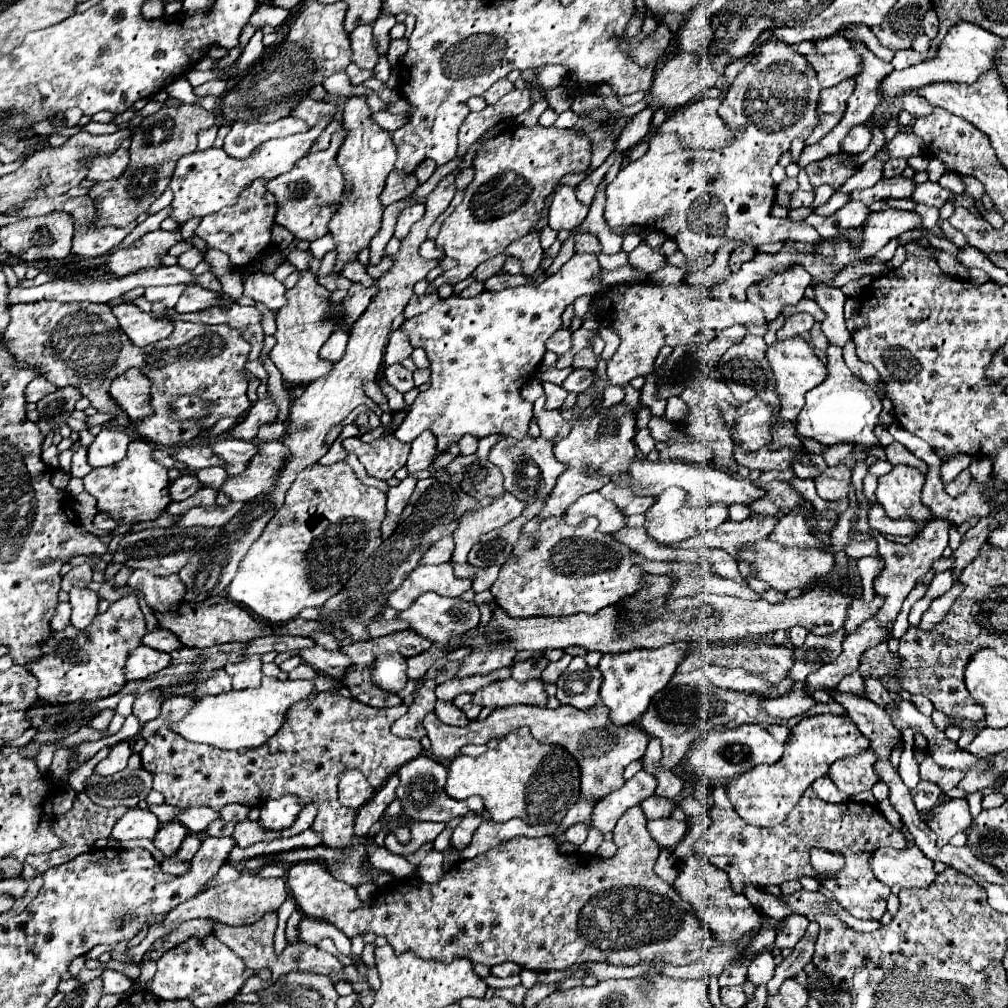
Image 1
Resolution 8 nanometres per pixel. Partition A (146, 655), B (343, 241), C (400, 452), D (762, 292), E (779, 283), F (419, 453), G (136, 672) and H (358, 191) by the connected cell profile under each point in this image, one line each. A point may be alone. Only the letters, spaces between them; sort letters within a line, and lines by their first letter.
A G
B H
C
D E
F

